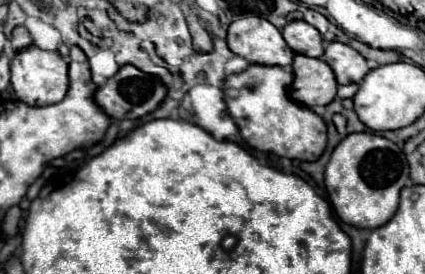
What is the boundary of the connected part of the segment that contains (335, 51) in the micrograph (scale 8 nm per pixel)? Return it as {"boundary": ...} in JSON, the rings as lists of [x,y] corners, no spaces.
{"boundary":[[[337,41],[329,43],[321,59],[327,61],[327,65],[331,65],[339,85],[359,83],[369,73],[365,57],[345,43],[337,43]]]}

